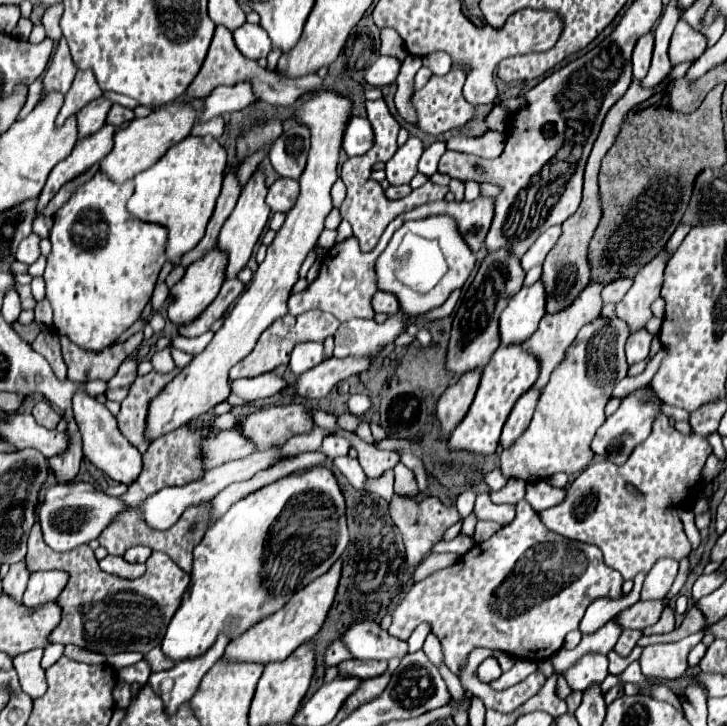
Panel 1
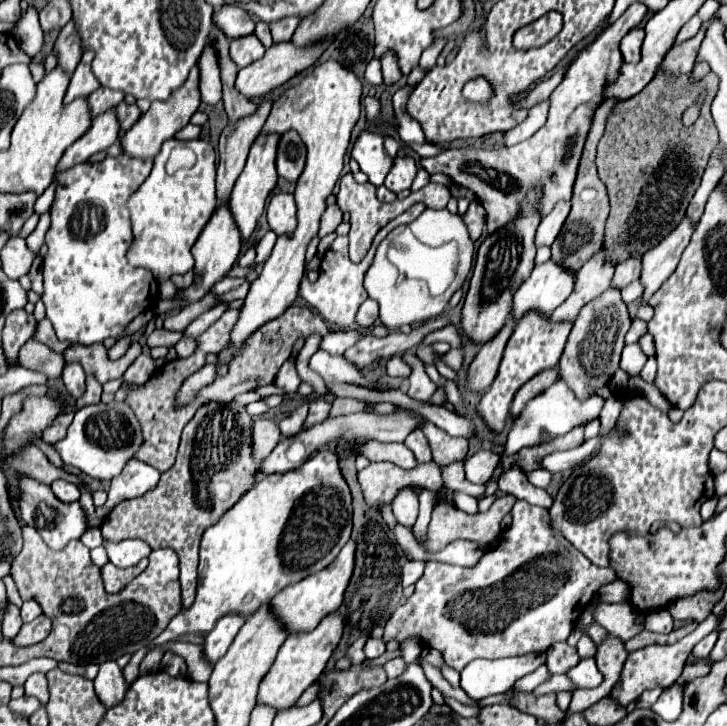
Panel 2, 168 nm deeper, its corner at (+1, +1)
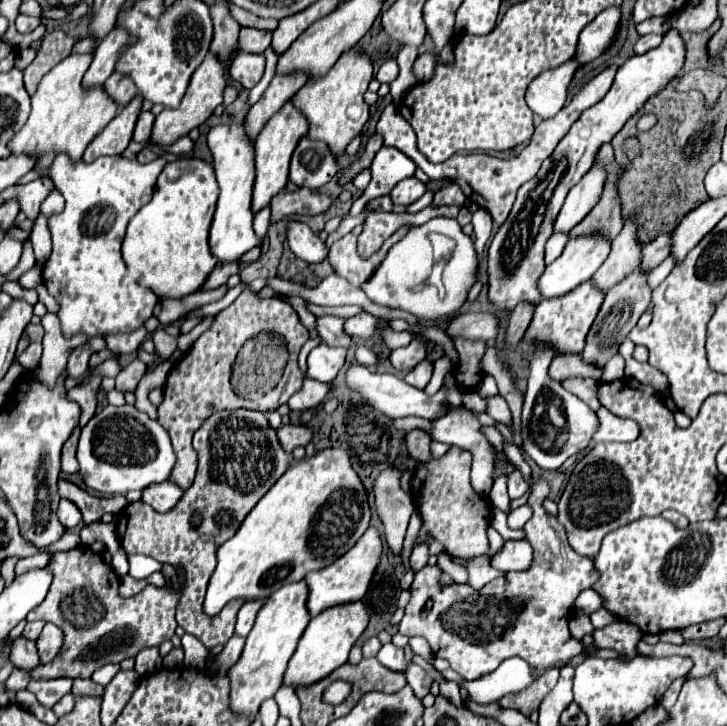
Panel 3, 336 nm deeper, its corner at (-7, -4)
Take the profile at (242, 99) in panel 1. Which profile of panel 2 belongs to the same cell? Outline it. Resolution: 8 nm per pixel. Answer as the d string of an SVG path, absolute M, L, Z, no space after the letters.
M284 42L284 44L276 44L272 48L268 48L268 52L264 54L264 58L252 62L250 66L246 68L240 68L238 70L238 76L236 76L236 90L240 94L244 94L246 98L250 100L258 100L258 98L264 98L266 94L270 94L274 88L286 84L290 78L294 78L298 72L306 70L308 66L312 66L320 54L324 52L324 48L328 46L328 42L322 42L318 46L310 46L310 48L296 48L292 46L292 42Z

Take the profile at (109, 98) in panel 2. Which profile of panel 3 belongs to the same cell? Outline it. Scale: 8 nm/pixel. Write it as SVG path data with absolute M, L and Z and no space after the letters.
M112 73L108 77L108 81L104 83L108 95L122 107L126 105L128 101L132 101L136 95L138 95L138 89L136 85L132 85L132 81L128 81L128 77L120 77L120 73Z

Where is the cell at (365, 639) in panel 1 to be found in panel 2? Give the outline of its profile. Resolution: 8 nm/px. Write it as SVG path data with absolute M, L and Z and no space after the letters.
M370 636L364 644L364 652L366 652L366 658L376 658L376 656L384 654L384 642Z

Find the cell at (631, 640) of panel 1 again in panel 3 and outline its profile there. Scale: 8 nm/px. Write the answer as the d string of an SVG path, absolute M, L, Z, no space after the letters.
M576 611L576 613L570 617L568 627L570 627L570 633L572 633L576 639L582 639L586 633L592 633L592 631L594 631L594 627L592 627L592 623L590 623L590 617L588 617L586 613L582 613L582 611Z

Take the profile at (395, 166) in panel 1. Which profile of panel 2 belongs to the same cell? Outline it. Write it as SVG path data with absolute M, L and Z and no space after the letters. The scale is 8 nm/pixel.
M408 154L408 156L396 156L394 158L394 164L392 164L392 168L390 168L390 172L388 172L388 176L386 176L386 182L384 182L384 186L388 188L388 190L392 190L392 192L402 192L402 190L406 190L406 188L410 188L410 184L412 184L412 180L414 180L414 176L416 176L416 170L418 170L418 166L416 166L416 160Z

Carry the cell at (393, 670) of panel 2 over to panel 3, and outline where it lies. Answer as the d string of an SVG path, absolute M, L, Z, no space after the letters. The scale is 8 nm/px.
M410 663L410 665L408 665L406 679L408 679L408 685L416 691L416 695L418 695L418 697L428 695L428 693L430 693L430 685L434 683L434 677L432 677L428 671L424 671L422 667L414 665L414 663Z

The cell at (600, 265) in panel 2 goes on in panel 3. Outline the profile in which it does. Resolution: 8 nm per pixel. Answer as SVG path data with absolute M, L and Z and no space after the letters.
M636 217L624 223L620 235L612 241L612 251L602 267L594 273L594 281L602 291L612 289L624 277L638 269L642 257L642 243L636 237Z

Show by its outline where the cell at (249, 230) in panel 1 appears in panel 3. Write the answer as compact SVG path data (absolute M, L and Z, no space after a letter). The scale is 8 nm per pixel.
M288 101L284 109L276 111L276 115L270 117L270 121L264 125L260 135L254 141L256 147L256 183L254 183L254 197L252 197L252 211L258 213L262 207L270 205L270 199L278 195L288 181L288 167L290 157L302 137L308 133L308 121L304 121L304 115Z

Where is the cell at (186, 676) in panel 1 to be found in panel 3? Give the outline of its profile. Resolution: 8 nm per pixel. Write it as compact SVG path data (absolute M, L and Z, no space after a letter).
M246 601L242 605L242 609L238 611L238 621L236 621L236 635L246 637L254 625L256 613L260 611L260 607L264 605L264 601Z

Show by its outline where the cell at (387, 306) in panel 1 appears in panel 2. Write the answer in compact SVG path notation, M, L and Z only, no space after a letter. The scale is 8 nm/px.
M372 298L364 300L364 304L360 306L360 310L356 314L356 322L364 328L370 328L376 322L376 318L378 318L378 304Z

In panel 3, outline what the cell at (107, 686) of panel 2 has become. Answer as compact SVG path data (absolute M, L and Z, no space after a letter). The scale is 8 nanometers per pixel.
M104 665L104 667L96 669L96 671L92 673L92 677L90 677L90 679L92 679L92 681L96 681L98 685L106 687L118 671L120 671L120 665Z

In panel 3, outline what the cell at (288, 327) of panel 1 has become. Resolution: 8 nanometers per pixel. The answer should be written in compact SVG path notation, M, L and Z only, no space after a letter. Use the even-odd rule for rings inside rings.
M244 287L244 291L228 309L224 309L222 313L214 317L212 325L192 343L192 347L186 351L180 363L176 363L174 369L170 371L166 387L164 387L164 401L158 405L158 423L168 431L174 453L178 457L172 469L172 477L170 477L174 483L178 483L182 489L188 489L192 485L194 475L196 475L196 465L198 465L198 457L192 447L192 435L212 413L240 408L273 412L279 406L286 404L290 395L302 387L304 375L298 367L298 353L306 341L308 341L308 329L300 323L298 315L288 303L274 297L260 299L258 293L250 291L248 287ZM262 331L274 331L284 337L286 347L288 347L288 363L286 363L282 379L272 391L268 391L256 401L240 399L234 395L232 385L230 385L230 365L236 359L236 353L240 351L240 347L250 337Z

